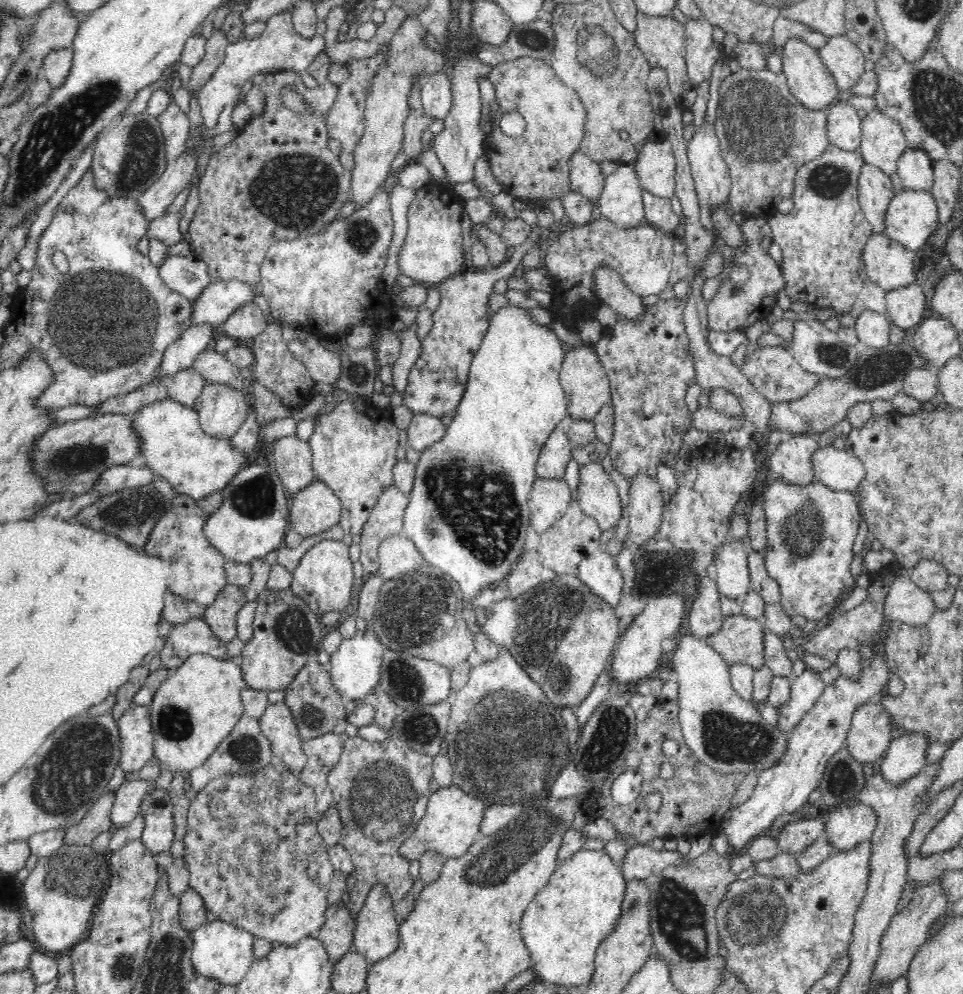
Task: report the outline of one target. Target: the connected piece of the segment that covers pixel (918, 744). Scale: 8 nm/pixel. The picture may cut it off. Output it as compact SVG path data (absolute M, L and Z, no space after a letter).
M896 734L880 758L880 776L894 786L918 776L926 764L928 742L923 734Z

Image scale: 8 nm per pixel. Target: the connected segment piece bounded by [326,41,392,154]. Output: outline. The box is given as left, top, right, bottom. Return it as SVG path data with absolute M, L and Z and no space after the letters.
M382 41L379 47L374 49L375 51L367 57L352 57L346 62L346 67L349 70L348 80L338 89L336 101L328 114L326 127L328 127L329 137L340 141L342 150L350 154L352 154L354 146L360 142L360 136L364 132L365 105L375 84L377 73L380 71L380 68L388 66L390 52L392 52L392 43L390 41Z

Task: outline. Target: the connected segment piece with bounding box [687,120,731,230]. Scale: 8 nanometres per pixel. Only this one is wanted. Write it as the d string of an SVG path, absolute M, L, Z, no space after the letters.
M704 120L700 126L696 127L696 132L687 143L687 156L692 169L692 176L695 182L696 194L698 197L700 212L700 222L702 227L708 230L714 228L714 223L710 219L712 208L716 203L726 203L730 188L729 168L722 157L721 147L718 136L716 135L715 125Z

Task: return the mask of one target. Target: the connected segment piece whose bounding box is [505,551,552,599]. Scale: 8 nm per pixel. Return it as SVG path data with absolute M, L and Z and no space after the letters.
M523 552L511 567L508 576L505 576L509 597L516 599L516 596L527 593L551 576L551 573L539 562L536 552Z

